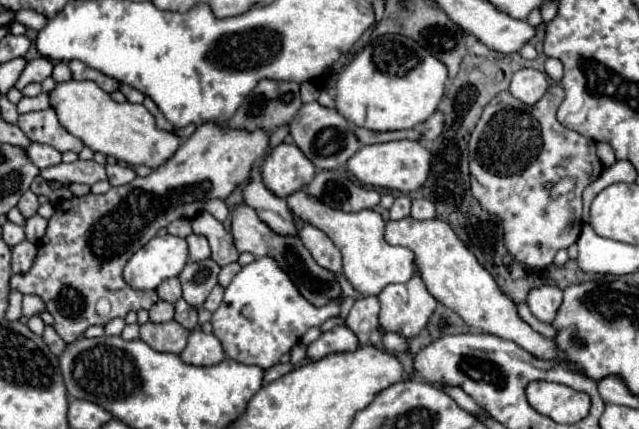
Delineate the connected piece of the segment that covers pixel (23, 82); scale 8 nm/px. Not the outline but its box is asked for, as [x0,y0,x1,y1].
[16,57,52,89]

